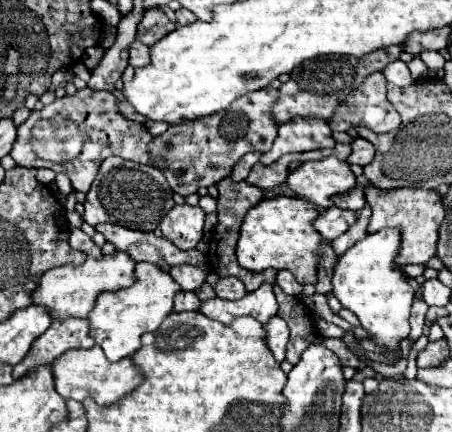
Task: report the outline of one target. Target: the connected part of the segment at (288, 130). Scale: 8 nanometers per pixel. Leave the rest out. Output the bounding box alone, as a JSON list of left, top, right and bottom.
[260,116,336,166]

